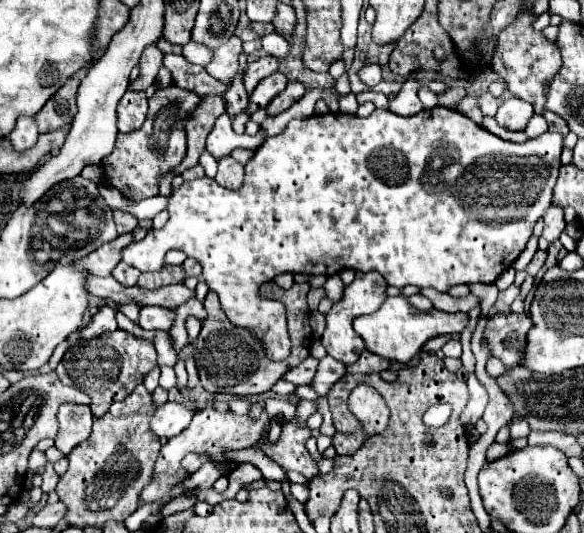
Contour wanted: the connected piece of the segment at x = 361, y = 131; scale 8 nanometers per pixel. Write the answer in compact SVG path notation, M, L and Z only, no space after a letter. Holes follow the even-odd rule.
M434 107L424 109L416 113L416 117L400 117L392 111L376 109L370 117L360 119L356 115L344 115L344 113L326 113L326 115L312 115L308 119L294 119L290 121L282 133L274 137L266 137L266 141L256 149L254 157L246 163L246 175L244 183L236 191L226 191L220 187L214 179L202 177L194 181L182 183L168 199L166 211L170 213L168 223L158 229L150 231L142 241L130 243L122 251L122 261L128 265L140 269L140 271L158 271L164 265L164 255L168 249L180 249L188 257L198 257L198 263L202 265L202 275L210 291L214 291L220 297L220 305L228 319L238 327L252 329L260 341L266 345L266 355L272 359L286 359L290 353L290 337L286 333L286 317L284 317L284 305L279 301L266 300L260 297L258 289L262 283L272 281L280 273L306 273L306 275L336 275L342 269L356 269L356 271L378 271L388 285L404 287L404 285L416 285L416 287L434 287L438 291L448 291L454 285L470 285L470 283L494 283L496 277L508 269L516 257L522 253L528 237L532 235L532 227L546 213L552 201L552 189L558 179L558 159L564 145L564 135L556 131L548 131L536 139L528 139L526 143L508 143L492 133L488 133L484 127L476 125L466 115L446 109L446 107ZM506 223L512 223L510 229L504 229Z

